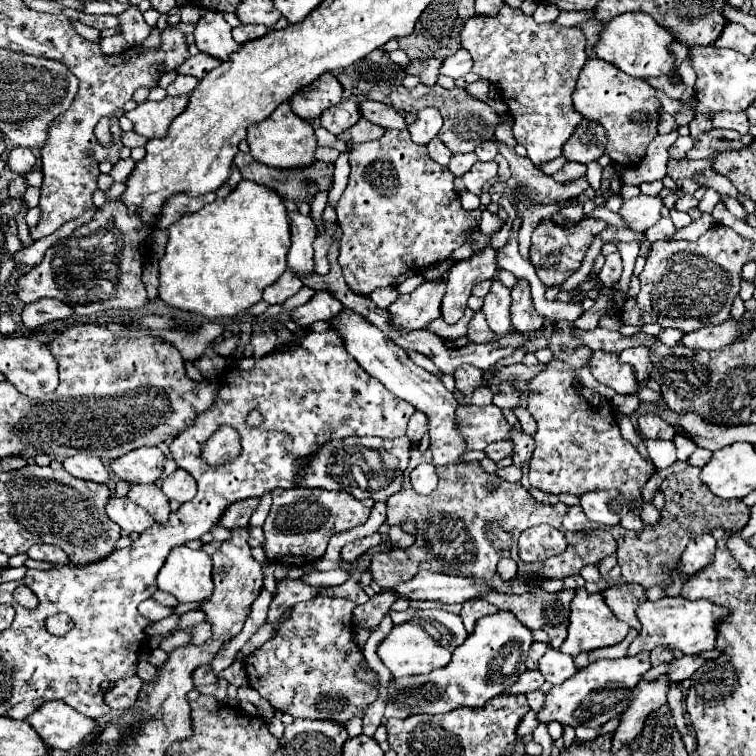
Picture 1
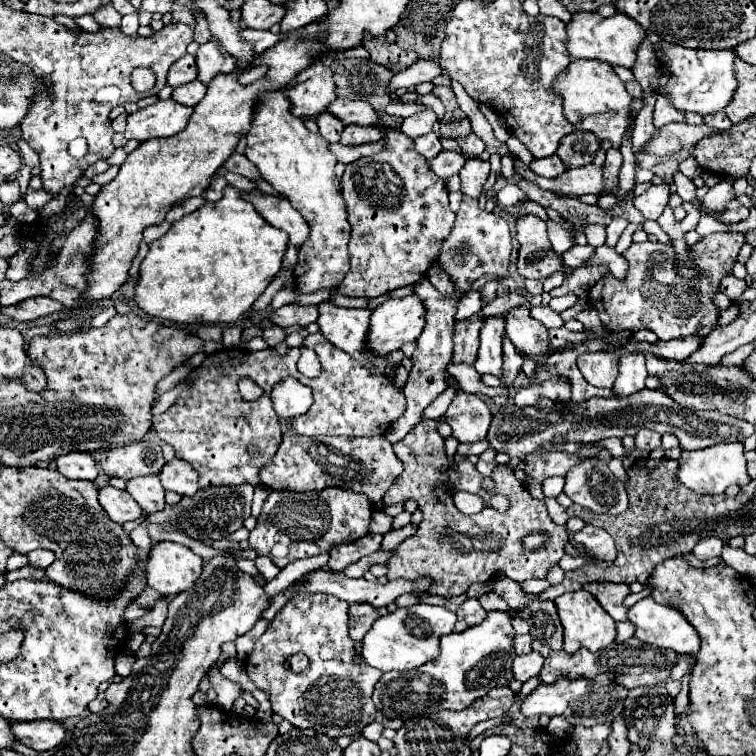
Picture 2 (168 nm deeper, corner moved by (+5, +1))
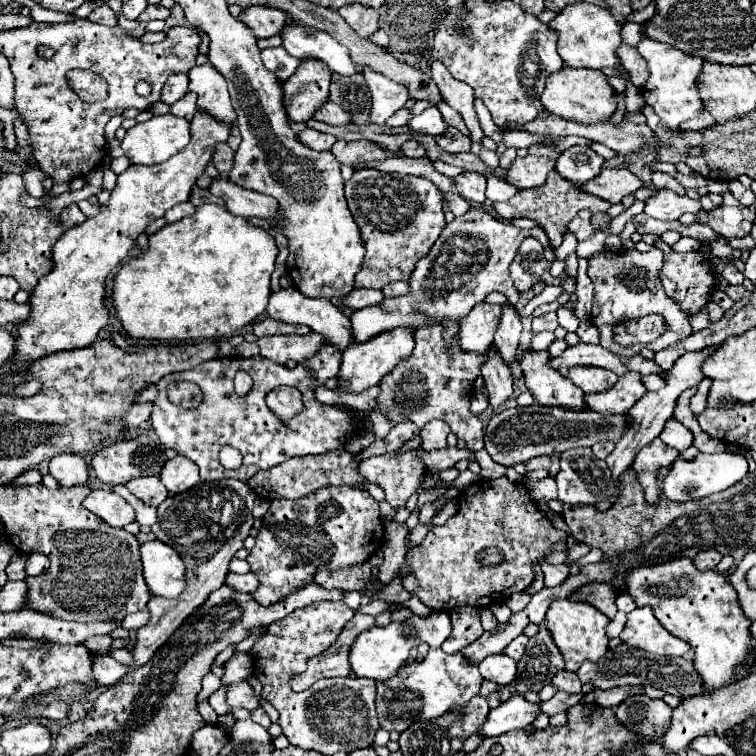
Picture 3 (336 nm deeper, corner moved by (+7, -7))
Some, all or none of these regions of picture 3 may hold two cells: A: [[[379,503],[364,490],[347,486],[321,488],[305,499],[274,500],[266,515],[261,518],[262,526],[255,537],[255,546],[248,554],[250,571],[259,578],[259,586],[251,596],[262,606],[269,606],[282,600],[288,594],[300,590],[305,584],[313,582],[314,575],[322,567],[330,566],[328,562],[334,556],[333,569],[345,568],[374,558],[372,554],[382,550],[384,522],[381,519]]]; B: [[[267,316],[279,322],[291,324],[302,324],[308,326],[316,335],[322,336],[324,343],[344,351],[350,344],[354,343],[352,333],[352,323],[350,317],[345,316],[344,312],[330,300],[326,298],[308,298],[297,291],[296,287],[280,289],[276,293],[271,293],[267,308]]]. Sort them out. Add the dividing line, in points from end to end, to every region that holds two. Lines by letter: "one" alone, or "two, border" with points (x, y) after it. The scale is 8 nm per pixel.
A: one
B: one

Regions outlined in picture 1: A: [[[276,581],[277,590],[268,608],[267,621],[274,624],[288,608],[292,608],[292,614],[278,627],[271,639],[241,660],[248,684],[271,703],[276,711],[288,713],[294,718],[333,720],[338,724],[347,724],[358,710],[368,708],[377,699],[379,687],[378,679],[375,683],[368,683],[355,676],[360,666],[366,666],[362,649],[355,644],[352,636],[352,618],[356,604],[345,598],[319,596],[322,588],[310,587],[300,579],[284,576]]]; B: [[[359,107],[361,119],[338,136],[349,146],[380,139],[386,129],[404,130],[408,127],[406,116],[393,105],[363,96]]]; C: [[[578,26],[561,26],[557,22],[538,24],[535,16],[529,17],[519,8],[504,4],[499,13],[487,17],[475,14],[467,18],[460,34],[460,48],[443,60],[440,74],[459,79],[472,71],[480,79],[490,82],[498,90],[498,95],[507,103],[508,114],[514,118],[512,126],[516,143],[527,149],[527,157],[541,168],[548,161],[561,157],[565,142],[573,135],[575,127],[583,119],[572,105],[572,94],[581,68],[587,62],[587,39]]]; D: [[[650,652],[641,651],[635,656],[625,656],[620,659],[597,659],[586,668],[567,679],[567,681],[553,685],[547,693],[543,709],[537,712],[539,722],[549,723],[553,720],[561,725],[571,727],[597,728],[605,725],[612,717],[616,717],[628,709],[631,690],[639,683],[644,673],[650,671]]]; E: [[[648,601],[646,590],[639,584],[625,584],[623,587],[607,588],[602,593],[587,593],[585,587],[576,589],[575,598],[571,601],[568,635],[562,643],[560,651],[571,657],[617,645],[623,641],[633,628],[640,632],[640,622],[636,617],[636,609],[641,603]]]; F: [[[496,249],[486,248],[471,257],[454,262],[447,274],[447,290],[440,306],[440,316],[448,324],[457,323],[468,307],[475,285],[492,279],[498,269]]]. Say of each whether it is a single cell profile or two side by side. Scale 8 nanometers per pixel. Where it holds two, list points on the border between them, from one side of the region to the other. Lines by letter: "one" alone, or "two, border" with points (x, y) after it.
A: two, border (318, 595), (298, 602), (291, 607)
B: two, border (361, 116), (373, 122), (385, 129)
C: two, border (460, 48), (463, 47), (471, 55), (472, 70)
D: one
E: two, border (602, 593), (603, 600), (609, 609), (630, 627)
F: one

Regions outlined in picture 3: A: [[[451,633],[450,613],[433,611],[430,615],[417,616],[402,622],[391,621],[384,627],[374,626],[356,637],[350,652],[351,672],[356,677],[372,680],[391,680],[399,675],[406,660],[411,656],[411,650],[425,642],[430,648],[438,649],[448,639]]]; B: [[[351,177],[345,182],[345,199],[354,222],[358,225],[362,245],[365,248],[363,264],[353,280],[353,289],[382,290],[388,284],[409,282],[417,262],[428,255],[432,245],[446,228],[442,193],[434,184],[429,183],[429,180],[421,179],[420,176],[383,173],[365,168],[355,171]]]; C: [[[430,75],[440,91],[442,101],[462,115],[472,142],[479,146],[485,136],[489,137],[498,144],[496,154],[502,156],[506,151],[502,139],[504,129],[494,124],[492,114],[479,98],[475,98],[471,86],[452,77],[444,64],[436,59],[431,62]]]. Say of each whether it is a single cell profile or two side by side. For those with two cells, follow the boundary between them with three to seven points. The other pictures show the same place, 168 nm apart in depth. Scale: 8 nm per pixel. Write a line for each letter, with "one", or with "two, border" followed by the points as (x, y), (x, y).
A: one
B: one
C: two, border (475, 98), (473, 108), (484, 136)

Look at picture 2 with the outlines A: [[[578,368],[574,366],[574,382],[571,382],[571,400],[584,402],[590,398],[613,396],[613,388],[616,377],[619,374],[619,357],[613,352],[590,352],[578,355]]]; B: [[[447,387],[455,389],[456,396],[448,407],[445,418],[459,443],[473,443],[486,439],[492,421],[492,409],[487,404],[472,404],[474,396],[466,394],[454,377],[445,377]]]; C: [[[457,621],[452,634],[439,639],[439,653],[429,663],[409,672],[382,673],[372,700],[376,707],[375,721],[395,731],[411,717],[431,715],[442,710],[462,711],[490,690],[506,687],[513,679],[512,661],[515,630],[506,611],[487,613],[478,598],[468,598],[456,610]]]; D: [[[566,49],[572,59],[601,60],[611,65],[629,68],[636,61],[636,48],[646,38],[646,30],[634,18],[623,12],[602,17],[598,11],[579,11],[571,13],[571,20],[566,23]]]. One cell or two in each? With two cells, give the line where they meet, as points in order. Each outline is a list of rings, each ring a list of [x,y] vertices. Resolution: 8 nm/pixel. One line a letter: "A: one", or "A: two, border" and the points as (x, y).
A: two, border (578, 368), (582, 377), (587, 382), (610, 389)
B: one
C: two, border (487, 613), (476, 625), (468, 627), (463, 631), (454, 631)
D: one

